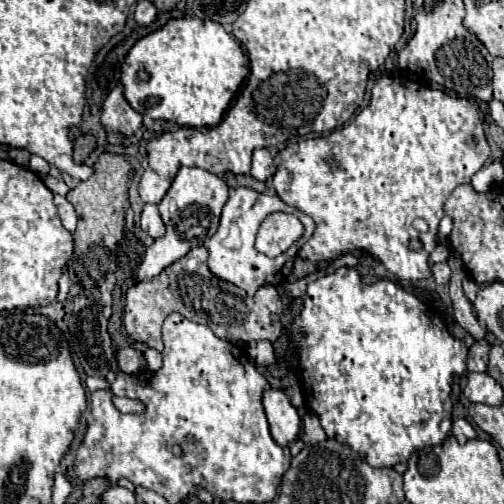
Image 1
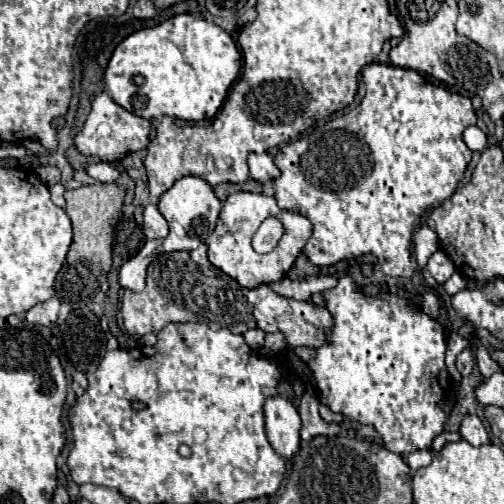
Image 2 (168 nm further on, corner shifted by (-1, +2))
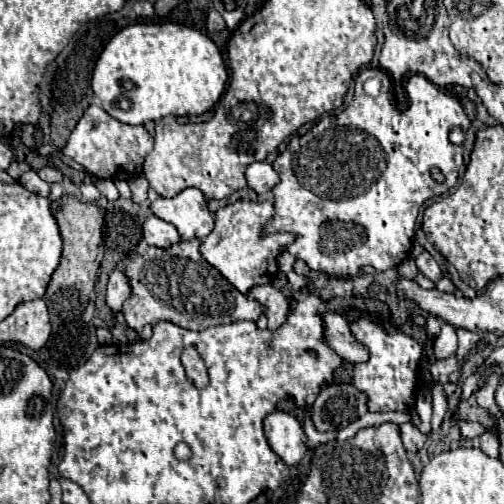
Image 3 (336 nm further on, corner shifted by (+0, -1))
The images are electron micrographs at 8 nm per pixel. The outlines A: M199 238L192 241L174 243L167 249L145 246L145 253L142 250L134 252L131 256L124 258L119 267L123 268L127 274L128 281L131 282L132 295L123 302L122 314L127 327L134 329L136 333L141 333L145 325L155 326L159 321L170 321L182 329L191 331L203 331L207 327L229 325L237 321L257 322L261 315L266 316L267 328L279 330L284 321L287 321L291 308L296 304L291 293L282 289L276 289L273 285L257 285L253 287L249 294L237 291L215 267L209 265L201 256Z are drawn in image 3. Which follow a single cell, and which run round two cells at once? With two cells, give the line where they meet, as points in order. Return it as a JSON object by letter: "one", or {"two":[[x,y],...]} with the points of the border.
{"A":{"two":[[247,295],[255,299],[262,306],[265,314]]}}

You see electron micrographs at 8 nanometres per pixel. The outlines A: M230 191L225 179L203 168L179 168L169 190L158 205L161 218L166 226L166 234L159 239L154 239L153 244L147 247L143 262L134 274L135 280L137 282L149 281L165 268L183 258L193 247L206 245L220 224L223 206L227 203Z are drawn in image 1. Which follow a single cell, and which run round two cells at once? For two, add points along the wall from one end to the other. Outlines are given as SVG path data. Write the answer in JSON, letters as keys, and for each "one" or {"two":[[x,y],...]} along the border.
{"A":"one"}

